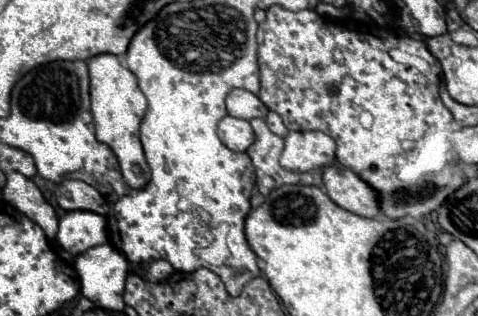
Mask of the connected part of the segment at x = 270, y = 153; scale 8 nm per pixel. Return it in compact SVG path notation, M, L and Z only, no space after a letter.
M252 119L250 121L256 141L250 145L248 155L252 159L252 165L256 169L256 177L270 175L276 179L276 185L290 185L292 183L292 173L282 169L278 159L284 149L284 139L274 135L264 119Z

